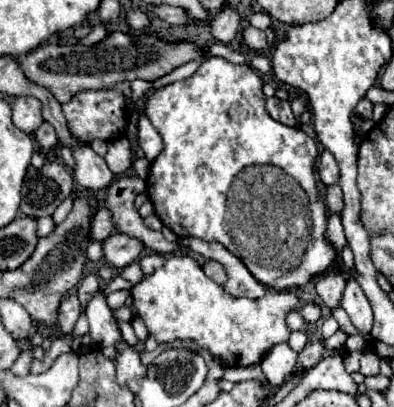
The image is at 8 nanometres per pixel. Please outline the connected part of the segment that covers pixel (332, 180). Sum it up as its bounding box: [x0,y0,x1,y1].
[318,151,338,187]

